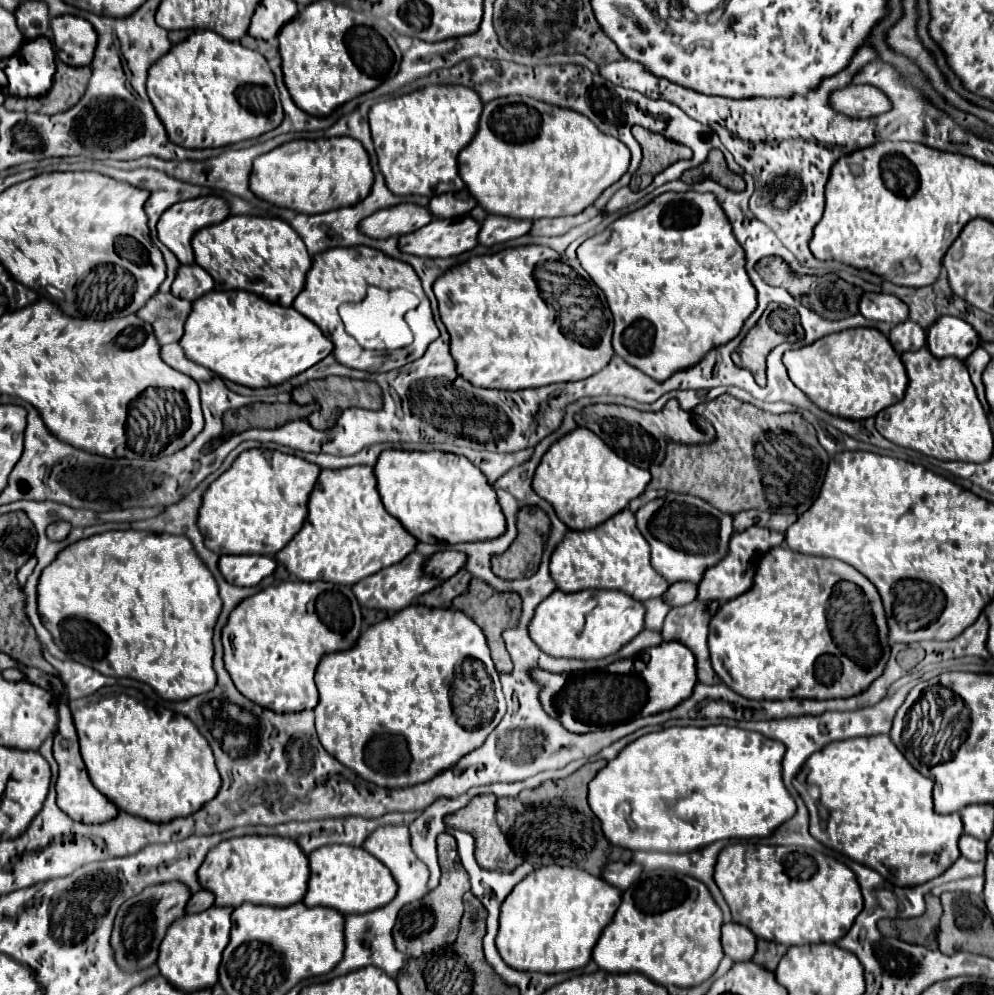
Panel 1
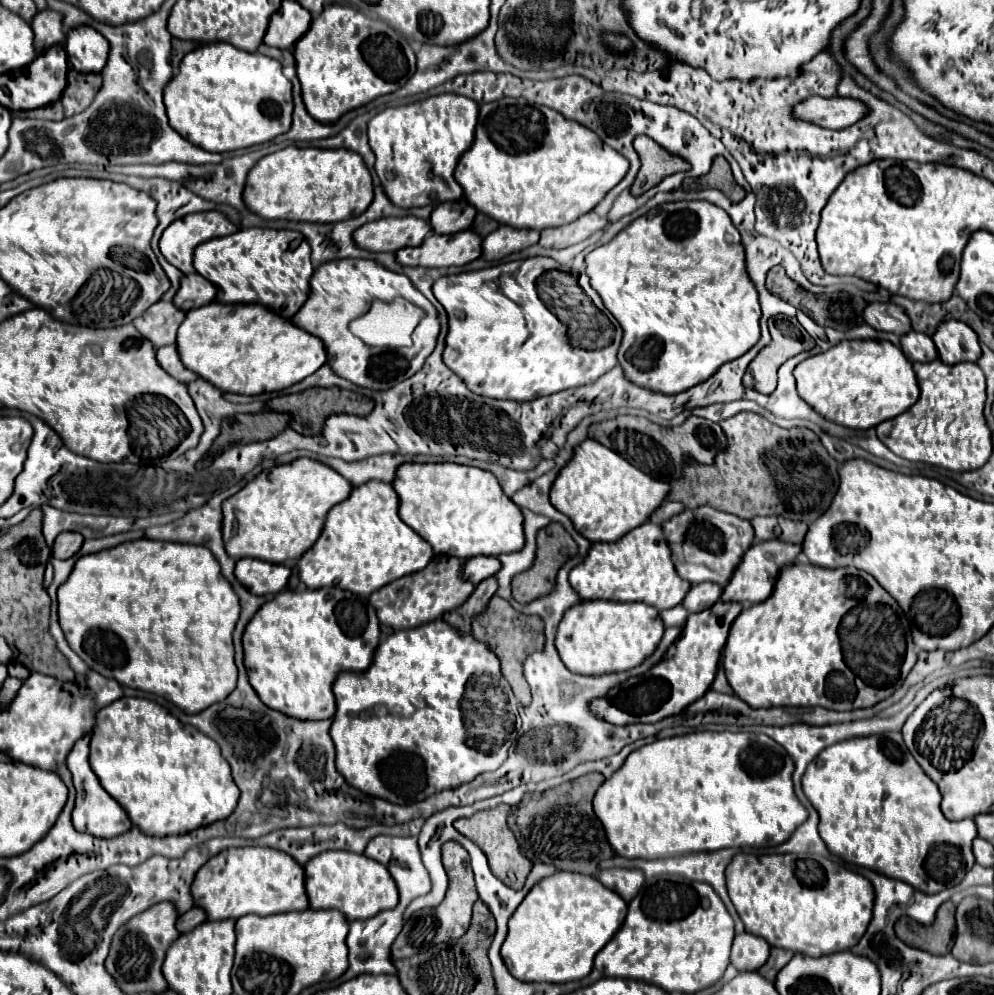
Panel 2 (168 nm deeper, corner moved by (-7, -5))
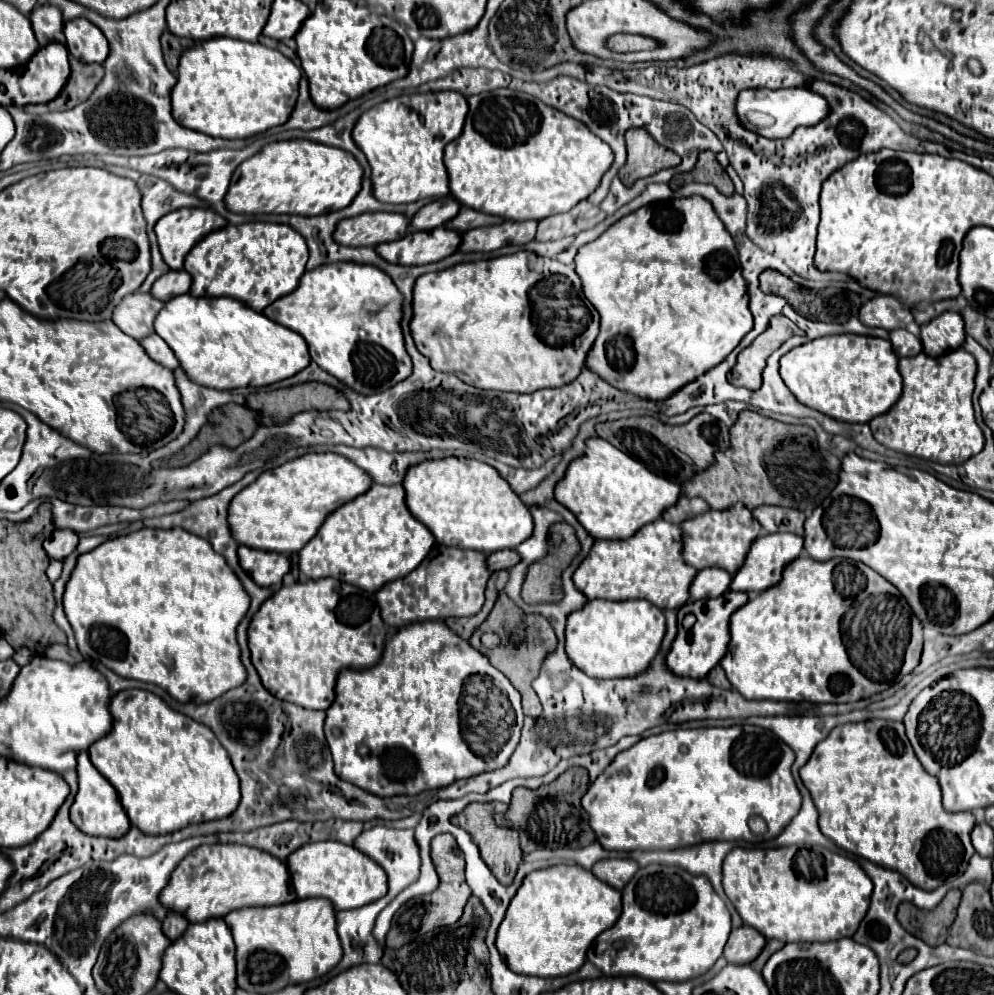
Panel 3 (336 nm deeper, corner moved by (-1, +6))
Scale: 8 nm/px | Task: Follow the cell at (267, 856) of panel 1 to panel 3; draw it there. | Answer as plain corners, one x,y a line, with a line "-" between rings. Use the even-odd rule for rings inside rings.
220,842
212,846
200,846
194,852
190,852
190,856
186,856
182,864
178,864
178,868
174,870
174,876
170,878
170,884
166,886
166,890
162,890
162,896
160,896
162,904
168,906
168,910
184,914
190,922
202,922
214,916
224,918
228,912
238,910
238,908
274,906
274,904
292,902
294,898
296,894
292,892
290,872
284,860
278,860
270,852
264,852
258,848
240,846
240,844
220,844

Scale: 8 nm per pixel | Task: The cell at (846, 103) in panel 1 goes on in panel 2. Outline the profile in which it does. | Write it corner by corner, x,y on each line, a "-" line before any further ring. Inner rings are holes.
808,97
792,107
794,119
804,119
826,129
846,129
864,115
864,103
844,97

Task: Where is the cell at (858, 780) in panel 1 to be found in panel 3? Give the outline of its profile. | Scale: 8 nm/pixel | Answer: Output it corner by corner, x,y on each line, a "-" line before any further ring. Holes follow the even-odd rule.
866,720
834,728
830,736
814,748
810,760
800,768
800,778
810,790
820,812
818,826
826,838
846,852
900,872
906,876
906,880
922,890
934,890
948,876
960,876
974,854
970,844
970,832
976,820
974,814
950,814
942,808
938,780
930,776
914,756
902,722

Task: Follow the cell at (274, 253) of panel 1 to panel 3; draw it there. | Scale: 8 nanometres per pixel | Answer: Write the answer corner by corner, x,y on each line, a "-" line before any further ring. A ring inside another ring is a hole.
248,222
226,226
204,236
194,246
184,262
192,276
192,296
232,296
262,312
278,298
296,290
308,260
304,238
288,224

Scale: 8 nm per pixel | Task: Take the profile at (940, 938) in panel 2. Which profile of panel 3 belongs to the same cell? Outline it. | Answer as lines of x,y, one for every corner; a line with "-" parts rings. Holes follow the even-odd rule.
948,890
944,900
934,910
920,910
910,902
902,902
898,908
898,922
906,932
918,936
926,944
938,946
948,938
960,896
960,890

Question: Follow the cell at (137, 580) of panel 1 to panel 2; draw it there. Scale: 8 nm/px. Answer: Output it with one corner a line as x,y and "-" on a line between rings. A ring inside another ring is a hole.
138,539
138,541
128,541
118,547
84,555
76,561
74,571
70,573
68,581
58,587
58,615
60,615
60,627
70,643
70,647
80,655
80,659
96,673
116,679
120,685
148,691
162,695
176,707
180,707
184,713
196,713
204,711
204,707
210,707
212,703
226,699
238,679
238,669
234,665
234,643
232,643
232,631
236,627
236,621
240,617
240,599
236,599
236,593
232,591
232,585
228,579
224,579
220,571
220,563
216,557
208,551
204,545
192,545
192,543
172,543
172,541
150,541
150,539

